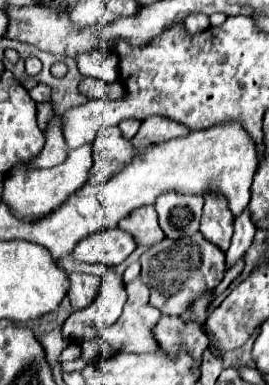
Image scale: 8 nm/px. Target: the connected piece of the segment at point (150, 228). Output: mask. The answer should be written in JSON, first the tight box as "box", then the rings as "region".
{"box":[119,205,165,247],"region":[[[147,205],[129,213],[119,223],[119,229],[131,233],[133,239],[137,239],[137,245],[143,245],[143,247],[153,247],[165,239],[165,233],[161,231],[157,221],[155,205]]]}

